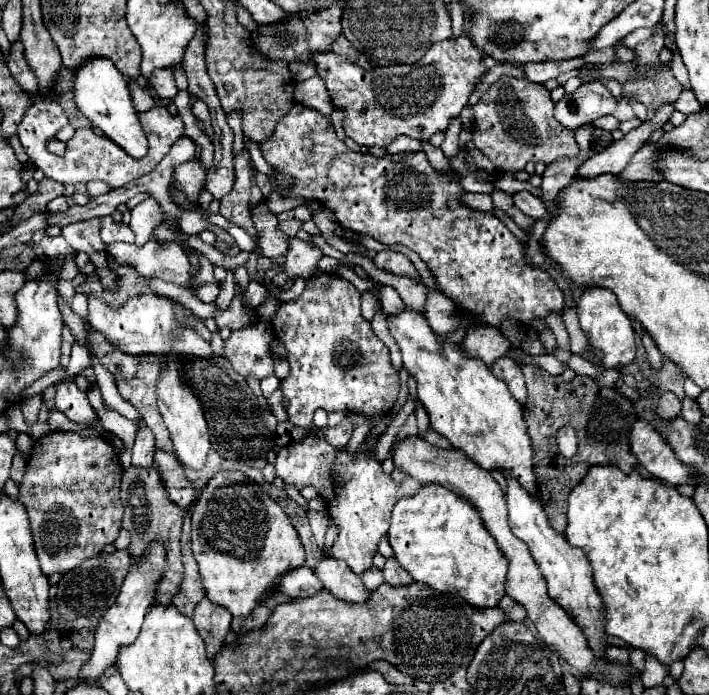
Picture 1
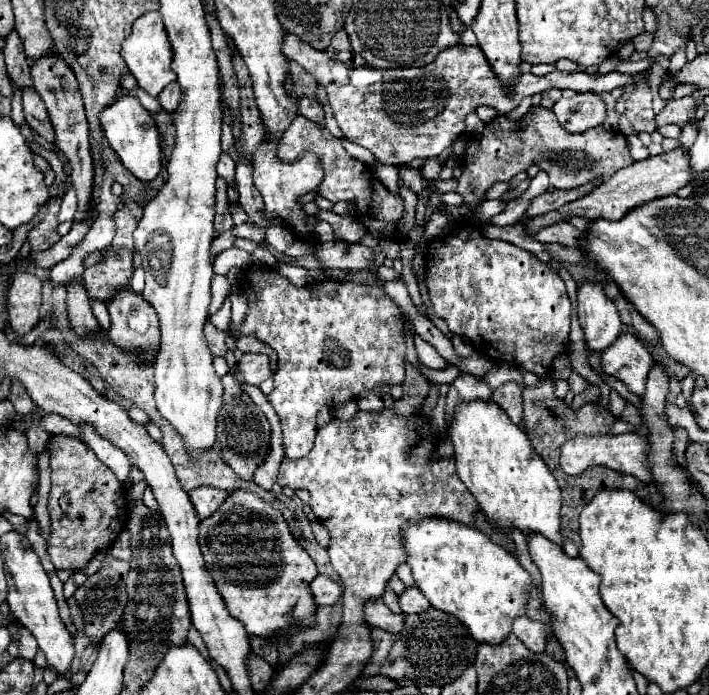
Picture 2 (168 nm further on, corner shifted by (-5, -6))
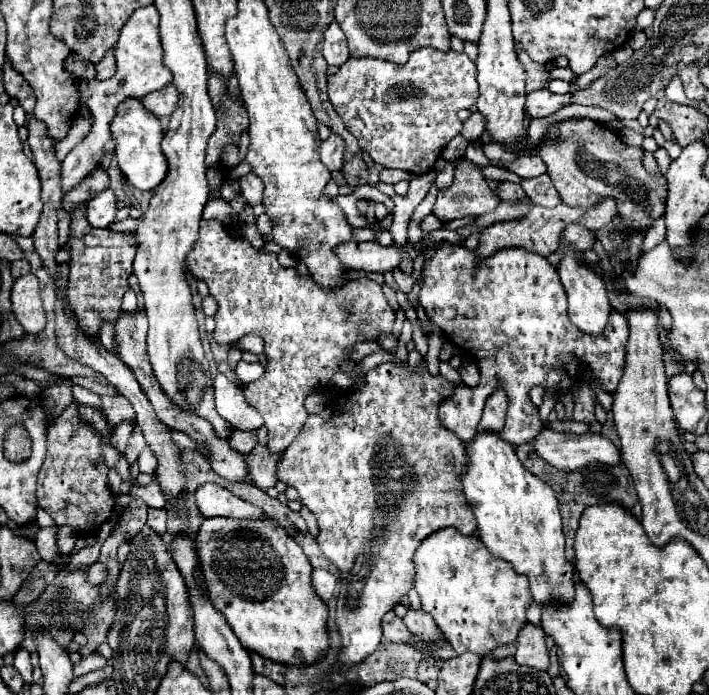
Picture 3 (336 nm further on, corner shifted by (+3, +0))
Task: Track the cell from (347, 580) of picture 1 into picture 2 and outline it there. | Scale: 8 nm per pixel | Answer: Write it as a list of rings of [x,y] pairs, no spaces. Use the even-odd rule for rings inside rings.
[[[367,600],[363,610],[369,626],[377,626],[391,634],[397,634],[403,630],[403,614],[393,614],[383,600]]]

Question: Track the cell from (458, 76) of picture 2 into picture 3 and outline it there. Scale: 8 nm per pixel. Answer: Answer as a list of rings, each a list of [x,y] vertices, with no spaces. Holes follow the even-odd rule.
[[[433,48],[415,50],[403,66],[349,58],[329,78],[329,100],[375,164],[419,176],[433,170],[443,148],[459,134],[457,112],[477,102],[477,70],[465,52],[443,54]]]

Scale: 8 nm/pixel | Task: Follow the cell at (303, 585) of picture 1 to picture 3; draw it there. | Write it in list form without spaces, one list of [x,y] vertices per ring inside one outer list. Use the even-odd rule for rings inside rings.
[[[313,570],[313,588],[325,602],[331,600],[335,584],[337,584],[335,574],[331,574],[327,570]]]

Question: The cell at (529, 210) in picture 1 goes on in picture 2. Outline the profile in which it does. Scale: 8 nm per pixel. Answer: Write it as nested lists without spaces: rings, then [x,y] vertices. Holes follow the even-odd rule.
[[[561,222],[561,224],[551,224],[549,228],[539,230],[533,238],[539,242],[559,242],[563,246],[575,246],[579,240],[581,232],[571,226],[569,222]]]

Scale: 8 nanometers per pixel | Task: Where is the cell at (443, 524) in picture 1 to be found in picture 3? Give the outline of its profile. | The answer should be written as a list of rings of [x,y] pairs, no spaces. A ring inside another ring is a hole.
[[[445,528],[421,542],[415,552],[415,590],[421,596],[423,610],[431,614],[437,628],[443,632],[447,642],[453,646],[455,654],[475,652],[485,654],[503,644],[513,644],[519,636],[519,630],[527,624],[527,608],[533,602],[529,594],[529,582],[525,582],[525,574],[517,574],[513,566],[501,562],[501,558],[493,558],[489,550],[485,550],[483,542],[475,536],[463,536],[455,528]]]

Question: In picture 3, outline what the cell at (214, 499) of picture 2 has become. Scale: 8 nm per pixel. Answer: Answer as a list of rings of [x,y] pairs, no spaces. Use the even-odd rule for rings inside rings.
[[[203,484],[195,492],[197,506],[205,518],[267,518],[265,512],[217,484]]]

